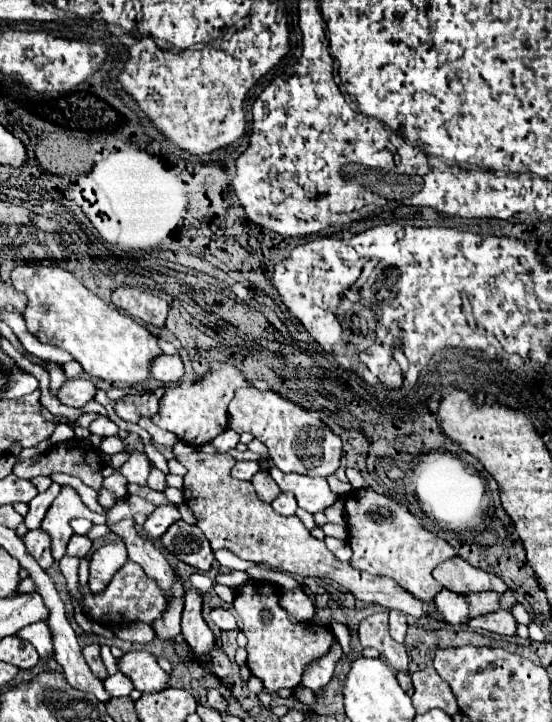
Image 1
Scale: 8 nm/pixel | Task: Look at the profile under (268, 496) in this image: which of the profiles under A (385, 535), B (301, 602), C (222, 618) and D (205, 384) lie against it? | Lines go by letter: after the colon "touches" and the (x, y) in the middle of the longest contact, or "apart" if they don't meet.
A: apart
B: apart
C: apart
D: apart

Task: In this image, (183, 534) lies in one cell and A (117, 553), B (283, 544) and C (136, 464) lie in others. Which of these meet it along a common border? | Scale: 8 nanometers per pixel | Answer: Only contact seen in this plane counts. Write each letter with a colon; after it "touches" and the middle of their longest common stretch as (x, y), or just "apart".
A: apart
B: touches (205, 536)
C: apart

